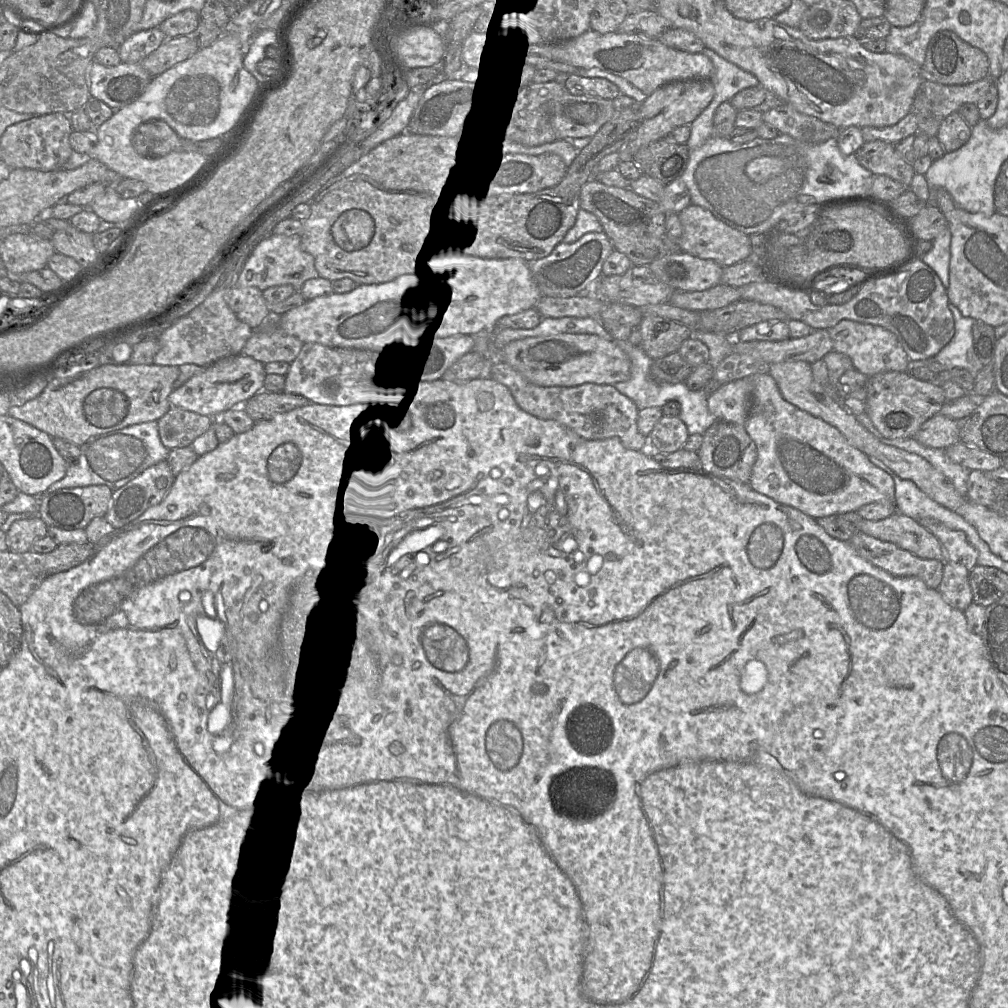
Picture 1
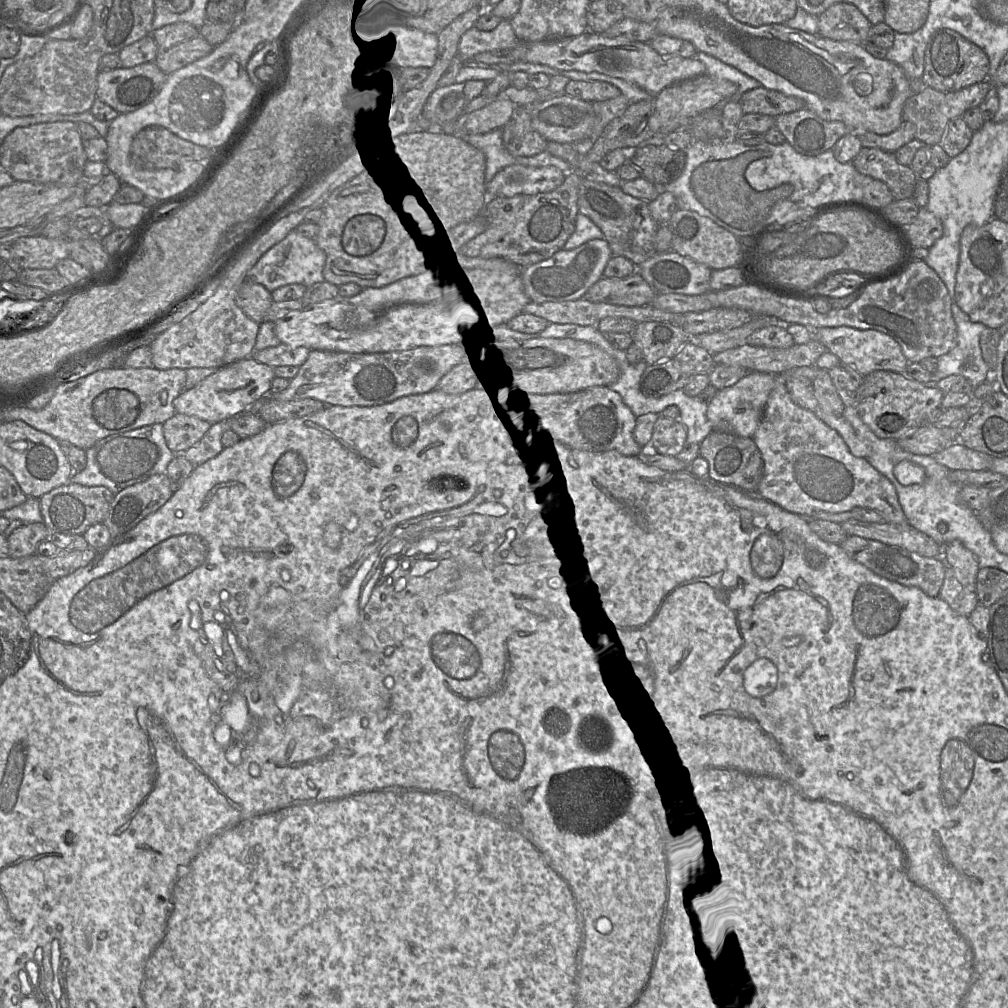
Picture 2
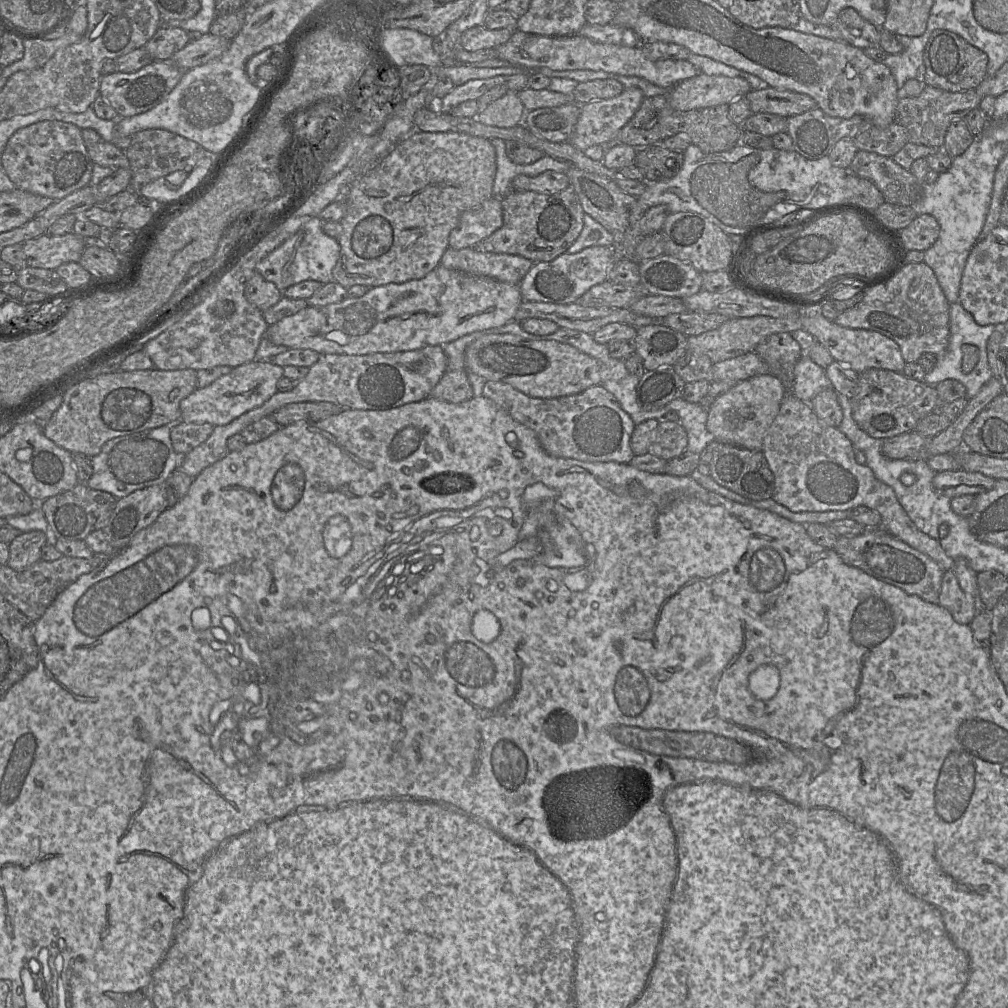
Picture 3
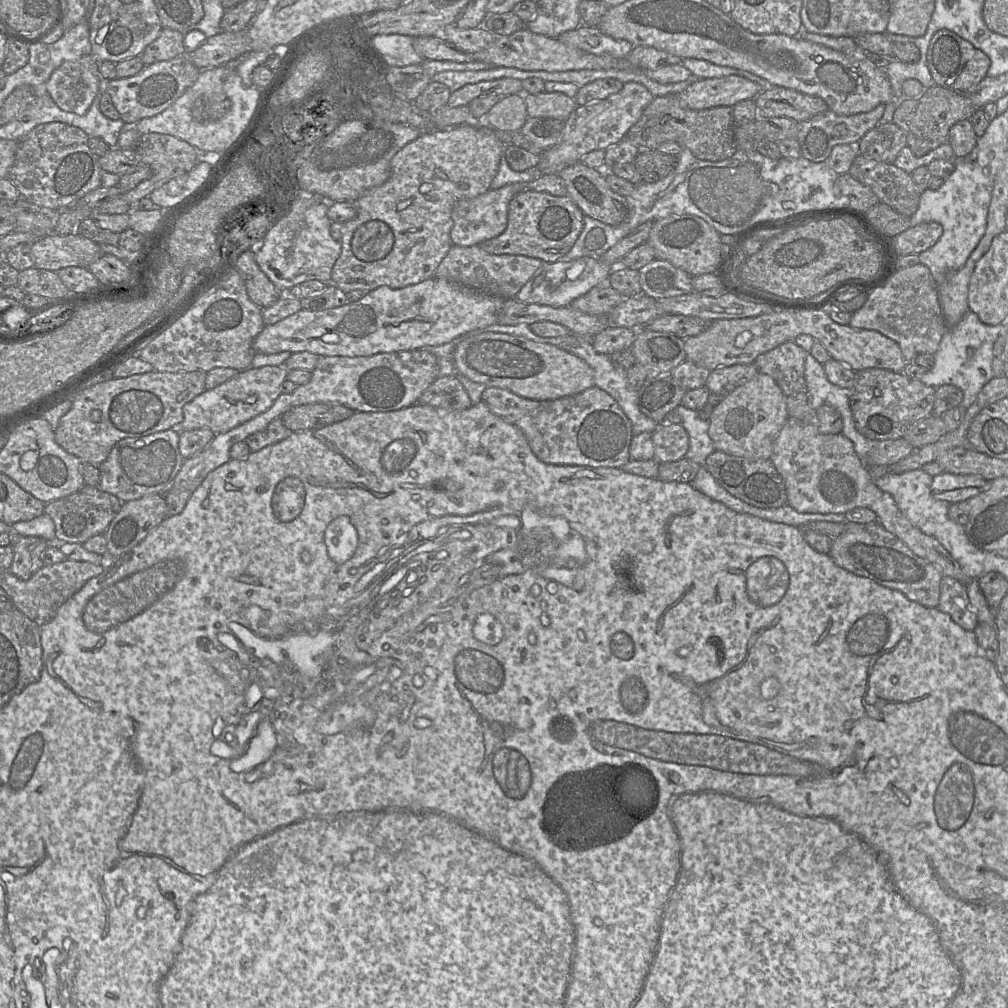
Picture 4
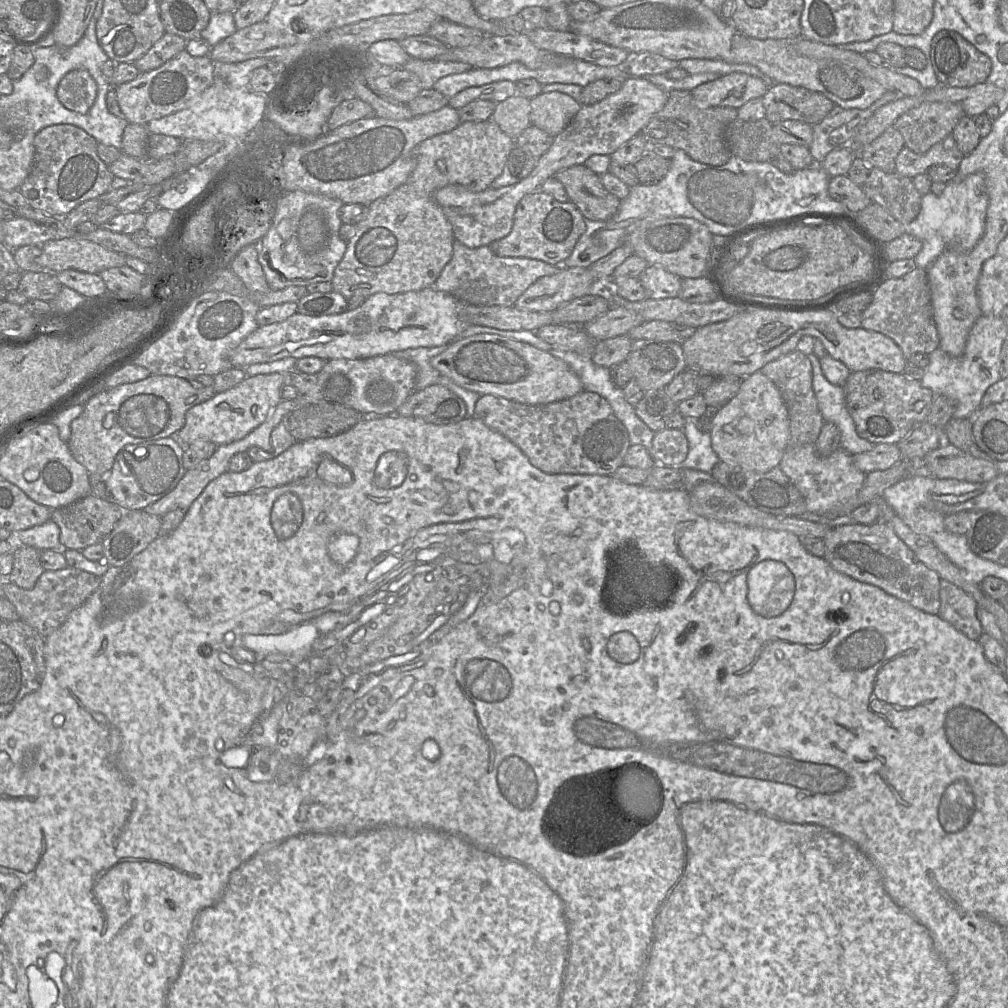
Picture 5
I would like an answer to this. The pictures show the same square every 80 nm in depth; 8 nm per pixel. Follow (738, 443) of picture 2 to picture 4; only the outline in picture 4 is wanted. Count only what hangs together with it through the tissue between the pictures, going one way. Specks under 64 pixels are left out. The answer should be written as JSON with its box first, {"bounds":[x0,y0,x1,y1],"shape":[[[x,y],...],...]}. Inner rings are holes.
{"bounds":[704,450,788,509],"shape":[[[715,450],[706,458],[704,467],[718,484],[747,504],[762,509],[788,505],[784,480],[770,459],[747,459]]]}

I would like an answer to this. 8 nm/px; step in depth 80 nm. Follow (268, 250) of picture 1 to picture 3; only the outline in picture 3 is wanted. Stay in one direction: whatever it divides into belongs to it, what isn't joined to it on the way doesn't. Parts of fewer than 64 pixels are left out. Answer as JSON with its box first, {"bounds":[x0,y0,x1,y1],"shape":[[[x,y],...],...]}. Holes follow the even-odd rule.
{"bounds":[255,216,340,292],"shape":[[[314,216],[306,221],[295,234],[260,260],[255,270],[265,280],[272,282],[281,292],[284,292],[290,286],[306,280],[317,281],[321,284],[334,281],[332,270],[339,256],[340,245],[337,239],[325,234],[322,230],[322,219]]]}

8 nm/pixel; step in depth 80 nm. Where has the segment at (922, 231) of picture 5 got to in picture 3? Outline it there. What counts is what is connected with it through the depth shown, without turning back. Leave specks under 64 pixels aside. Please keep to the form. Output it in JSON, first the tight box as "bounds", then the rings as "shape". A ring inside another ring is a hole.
{"bounds":[912,133,1000,304],"shape":[[[982,133],[977,136],[974,136],[974,140],[973,140],[972,144],[969,146],[969,148],[962,155],[952,158],[952,163],[951,163],[950,168],[945,173],[939,174],[936,182],[934,182],[932,184],[923,184],[922,183],[922,198],[920,201],[918,201],[915,205],[912,206],[917,216],[922,215],[922,214],[929,214],[936,219],[936,221],[938,222],[938,224],[940,226],[940,233],[939,233],[937,240],[929,249],[927,249],[924,252],[923,263],[928,265],[933,270],[939,285],[940,285],[941,289],[943,290],[947,301],[950,304],[958,302],[959,289],[960,289],[960,283],[961,283],[963,270],[964,270],[967,258],[970,254],[970,251],[973,248],[973,246],[977,243],[978,237],[981,234],[982,229],[984,227],[984,223],[986,220],[986,216],[987,216],[988,209],[990,207],[991,198],[992,198],[992,191],[993,191],[993,185],[994,185],[994,174],[995,174],[996,167],[1000,162],[1000,161],[998,161],[995,166],[994,165],[982,165],[982,164],[979,164],[978,162],[976,162],[977,151],[980,148],[981,139],[982,139]]]}

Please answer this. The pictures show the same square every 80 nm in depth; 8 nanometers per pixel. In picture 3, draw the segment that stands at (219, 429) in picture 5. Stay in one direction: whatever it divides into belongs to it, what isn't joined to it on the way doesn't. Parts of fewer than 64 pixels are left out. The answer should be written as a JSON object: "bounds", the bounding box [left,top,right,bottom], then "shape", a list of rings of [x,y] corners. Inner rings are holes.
{"bounds":[180,361,283,426],"shape":[[[266,361],[242,364],[210,385],[197,388],[180,402],[181,420],[186,423],[209,423],[215,426],[227,425],[242,414],[263,405],[277,390],[277,383],[283,377],[282,366]]]}

